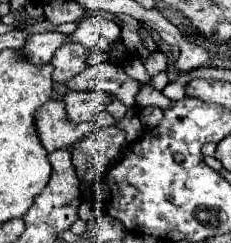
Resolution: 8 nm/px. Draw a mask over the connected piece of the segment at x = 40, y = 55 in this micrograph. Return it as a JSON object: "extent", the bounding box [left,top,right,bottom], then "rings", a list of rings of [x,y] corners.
{"extent":[24,32,72,64],"rings":[[[44,32],[44,34],[30,34],[28,44],[24,46],[24,54],[30,58],[32,64],[46,64],[52,60],[54,52],[58,48],[62,48],[62,44],[72,42],[68,34],[60,34],[60,32]]]}

